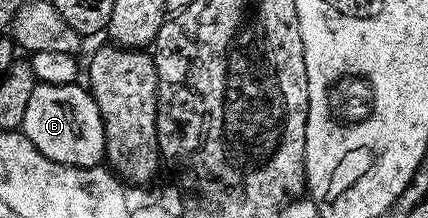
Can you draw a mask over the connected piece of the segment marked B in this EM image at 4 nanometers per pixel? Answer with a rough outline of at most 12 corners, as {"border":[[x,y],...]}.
{"border":[[38,83],[20,131],[51,162],[105,160],[99,106],[80,83]]}

